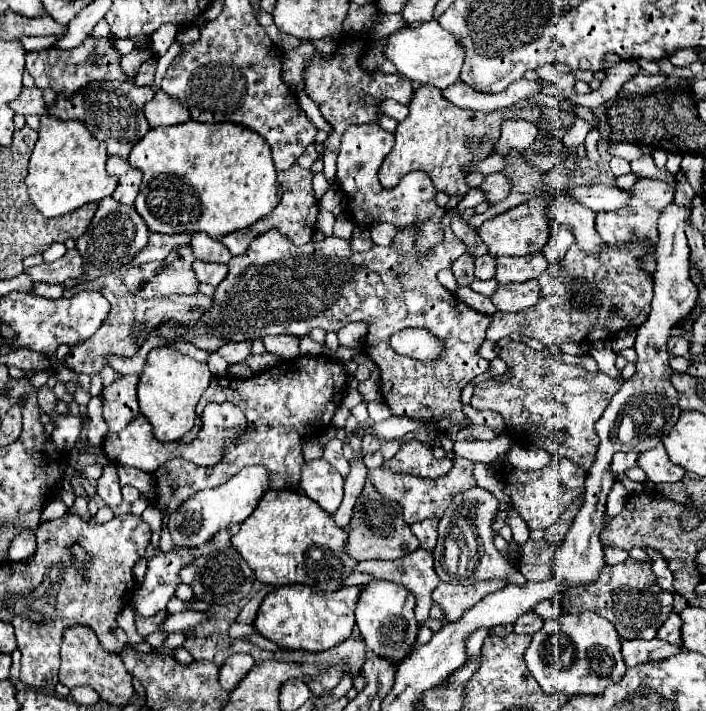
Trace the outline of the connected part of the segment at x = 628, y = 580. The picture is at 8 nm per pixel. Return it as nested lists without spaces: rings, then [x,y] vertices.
[[[628,559],[618,565],[606,565],[590,589],[570,589],[564,595],[564,611],[594,611],[608,619],[622,639],[654,639],[658,627],[672,611],[672,595],[660,589],[650,563]]]

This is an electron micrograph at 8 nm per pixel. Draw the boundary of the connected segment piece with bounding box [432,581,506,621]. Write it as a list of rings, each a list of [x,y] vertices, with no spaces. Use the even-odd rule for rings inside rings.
[[[482,581],[474,585],[452,585],[452,583],[440,583],[438,589],[432,593],[432,603],[440,605],[444,609],[446,621],[456,621],[466,609],[470,609],[474,603],[478,603],[488,593],[506,587],[504,581]]]

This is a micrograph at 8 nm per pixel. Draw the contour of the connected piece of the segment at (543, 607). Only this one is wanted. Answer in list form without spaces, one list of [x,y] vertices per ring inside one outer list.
[[[556,595],[552,599],[544,599],[542,603],[538,603],[534,607],[534,613],[538,613],[544,621],[546,619],[556,619],[560,615],[560,595]]]

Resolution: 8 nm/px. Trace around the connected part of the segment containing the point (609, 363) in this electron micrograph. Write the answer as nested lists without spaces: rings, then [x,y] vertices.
[[[610,339],[604,341],[596,341],[590,345],[590,355],[596,359],[598,369],[606,375],[610,375],[612,379],[620,379],[620,371],[616,369],[614,361],[616,361],[616,353],[610,347]]]

